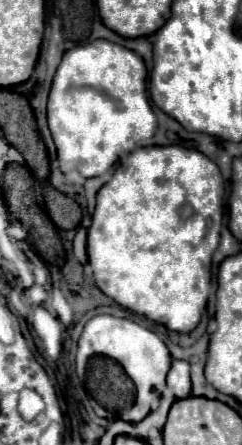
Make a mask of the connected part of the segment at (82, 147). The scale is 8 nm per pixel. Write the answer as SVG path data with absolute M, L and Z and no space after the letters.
M95 39L95 43L79 45L71 51L65 51L53 77L47 103L47 121L63 173L79 171L83 177L99 177L119 159L119 155L133 151L139 141L153 137L157 129L157 117L147 101L145 77L147 71L143 59L135 51L125 49L107 39Z

